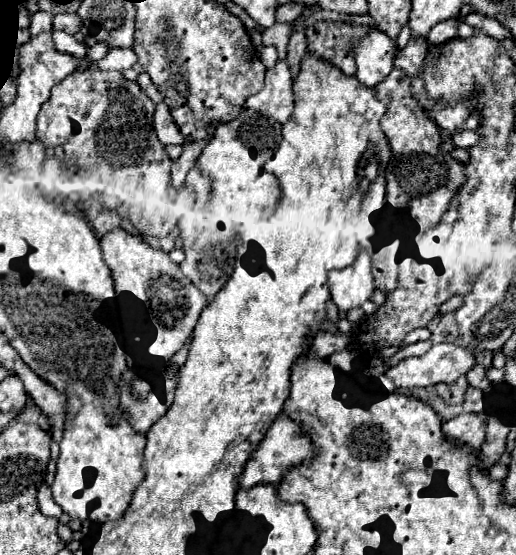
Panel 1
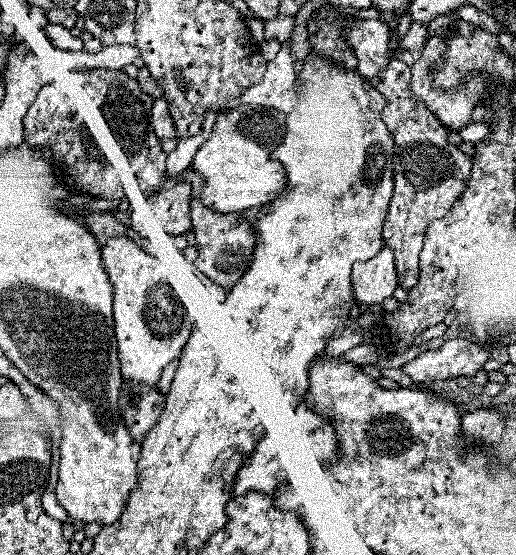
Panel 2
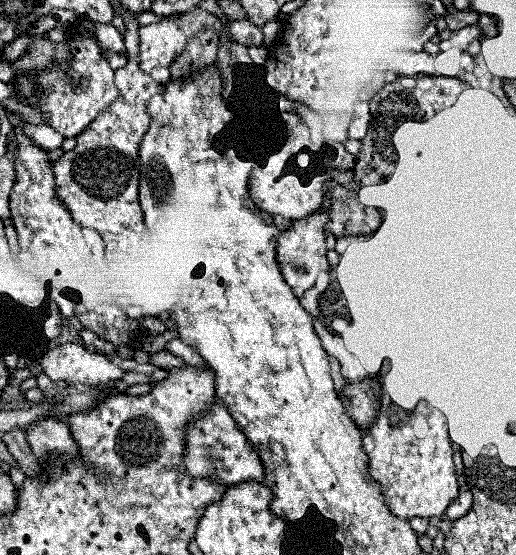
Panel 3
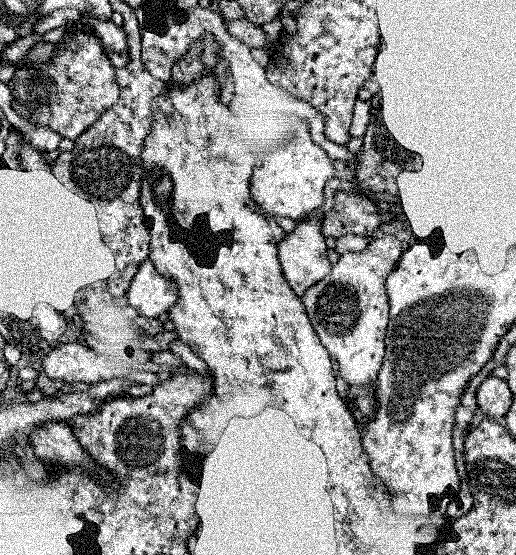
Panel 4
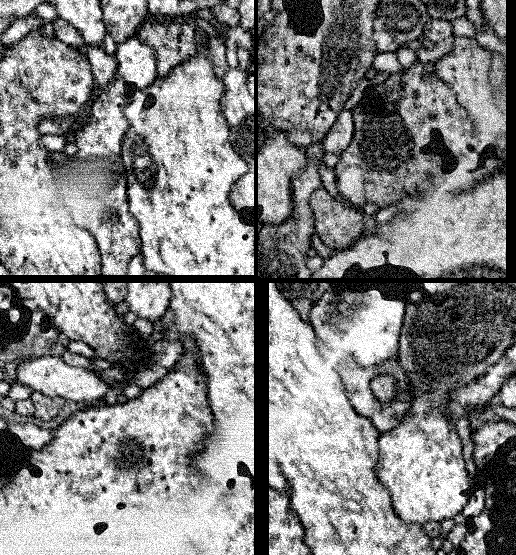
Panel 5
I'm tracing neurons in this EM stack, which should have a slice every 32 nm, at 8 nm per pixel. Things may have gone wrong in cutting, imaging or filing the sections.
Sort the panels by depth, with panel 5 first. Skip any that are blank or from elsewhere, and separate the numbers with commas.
5, 1, 2, 3, 4

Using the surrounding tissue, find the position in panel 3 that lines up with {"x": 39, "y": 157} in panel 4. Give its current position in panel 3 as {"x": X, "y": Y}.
{"x": 39, "y": 157}

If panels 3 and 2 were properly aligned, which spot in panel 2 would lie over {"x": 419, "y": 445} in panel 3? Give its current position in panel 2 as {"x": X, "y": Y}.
{"x": 88, "y": 450}

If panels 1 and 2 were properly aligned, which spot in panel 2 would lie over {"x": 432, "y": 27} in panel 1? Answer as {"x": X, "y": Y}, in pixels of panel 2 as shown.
{"x": 432, "y": 21}

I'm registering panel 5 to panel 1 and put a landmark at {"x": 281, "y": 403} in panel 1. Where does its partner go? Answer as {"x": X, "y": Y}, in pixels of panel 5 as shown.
{"x": 216, "y": 416}

